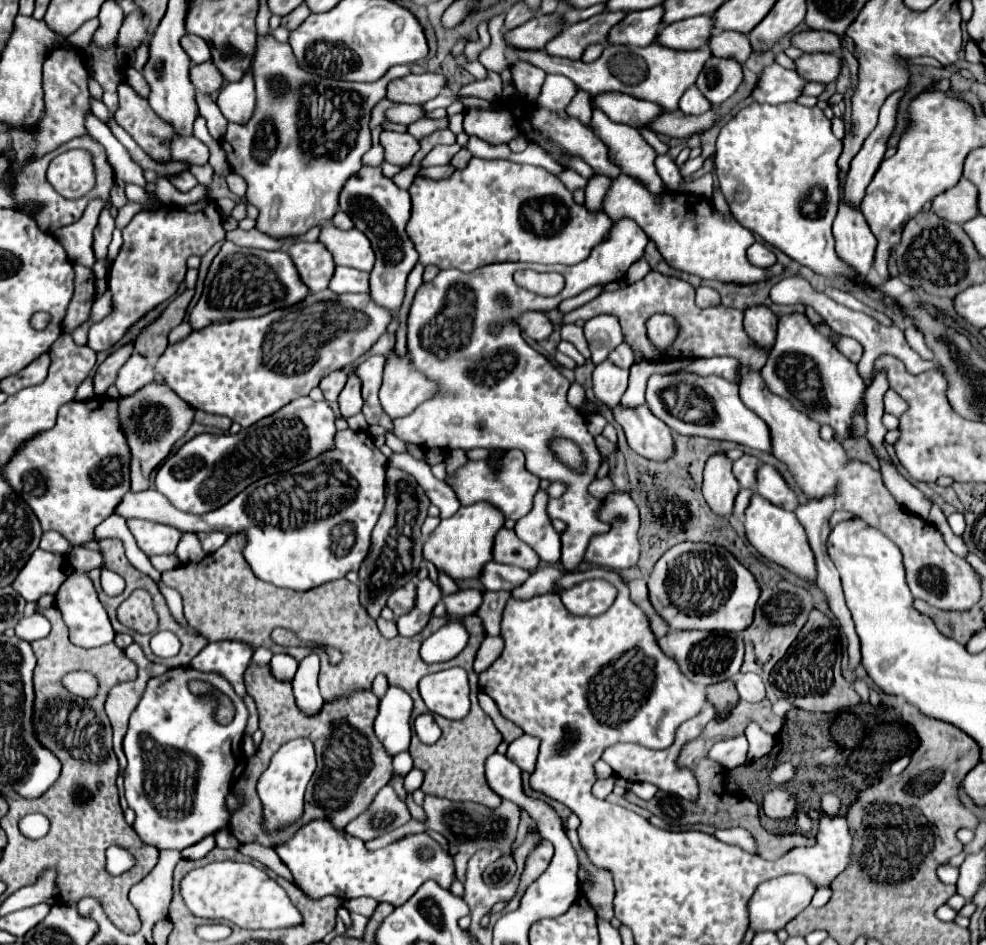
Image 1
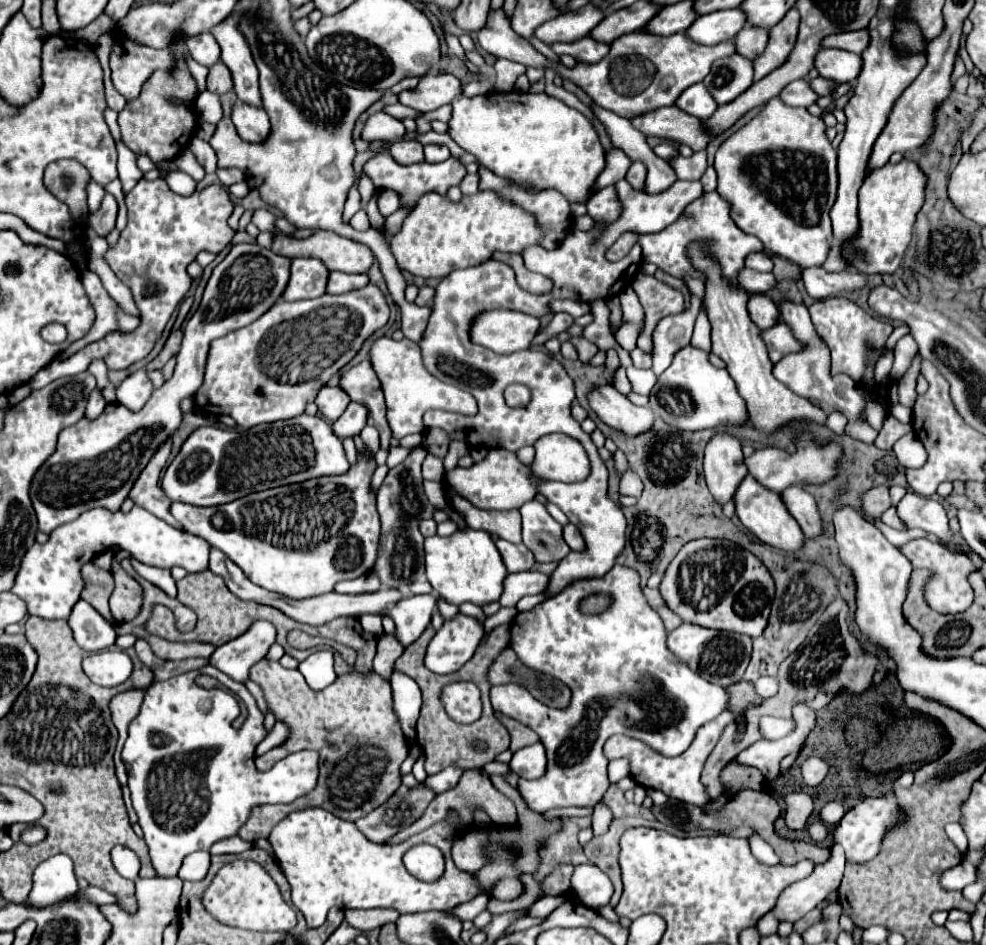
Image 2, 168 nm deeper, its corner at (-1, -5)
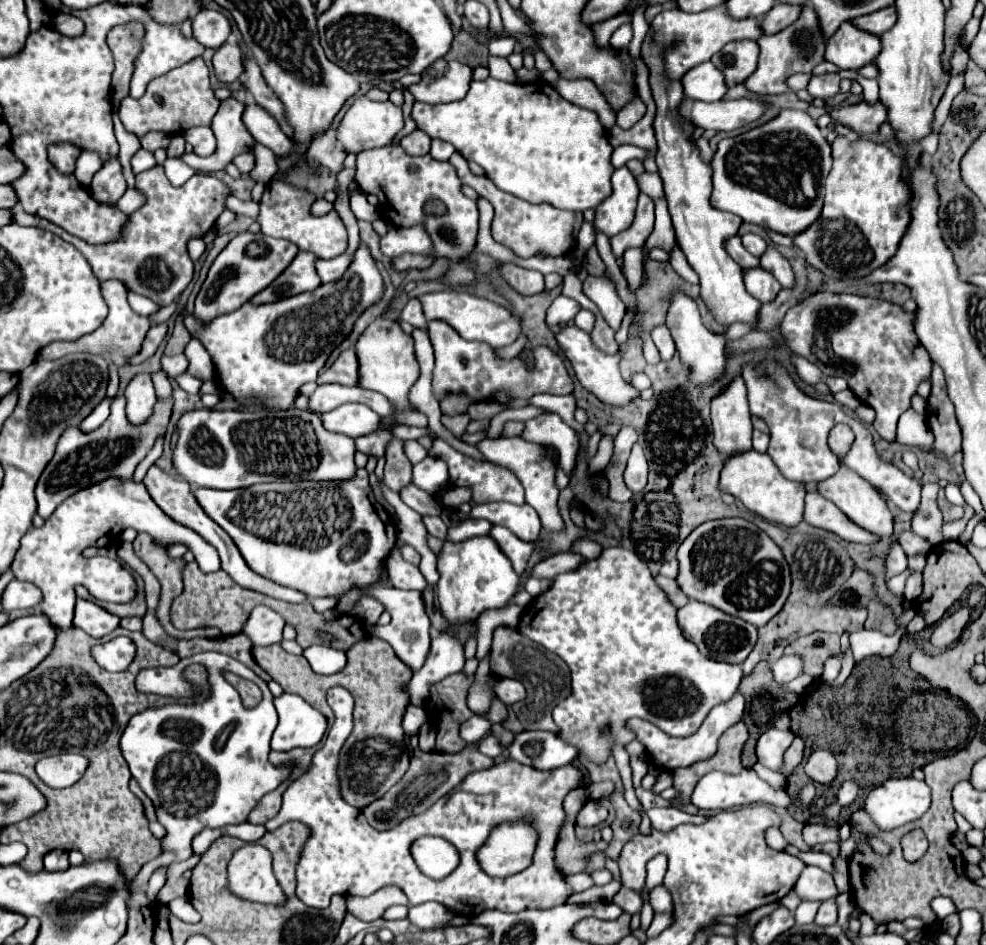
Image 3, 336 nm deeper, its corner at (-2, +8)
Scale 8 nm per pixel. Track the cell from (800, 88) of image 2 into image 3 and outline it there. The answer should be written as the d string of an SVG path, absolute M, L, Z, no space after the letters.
M823 74L823 76L811 76L807 84L807 92L813 98L831 98L839 92L839 74Z

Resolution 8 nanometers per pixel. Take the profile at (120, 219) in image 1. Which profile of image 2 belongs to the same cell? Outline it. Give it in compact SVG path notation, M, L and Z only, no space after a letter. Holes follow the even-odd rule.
M186 67L176 69L172 73L156 71L144 83L140 97L134 101L128 101L124 111L120 111L118 115L124 145L136 155L148 155L160 169L162 177L166 177L166 171L162 171L162 165L174 159L180 153L182 145L188 143L192 135L196 133L198 115L194 109L188 107L194 103L196 97L198 97L198 85ZM172 97L180 99L182 103L172 103L170 101Z

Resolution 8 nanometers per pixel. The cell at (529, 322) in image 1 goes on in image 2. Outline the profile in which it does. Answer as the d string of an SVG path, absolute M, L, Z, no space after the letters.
M490 309L472 321L470 339L498 355L510 355L528 349L538 327L540 321L532 315L510 309Z

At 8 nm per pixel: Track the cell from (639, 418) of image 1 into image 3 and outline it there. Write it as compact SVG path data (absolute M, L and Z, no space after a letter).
M567 326L563 332L555 334L561 350L565 352L565 356L571 360L573 364L573 370L581 382L581 386L585 390L589 390L591 394L595 394L603 404L609 404L609 406L627 406L631 404L633 400L637 400L641 394L639 390L635 390L627 380L621 378L619 374L619 354L603 354L599 352L593 342L591 342L591 336L587 332L583 332L581 328L577 326Z

